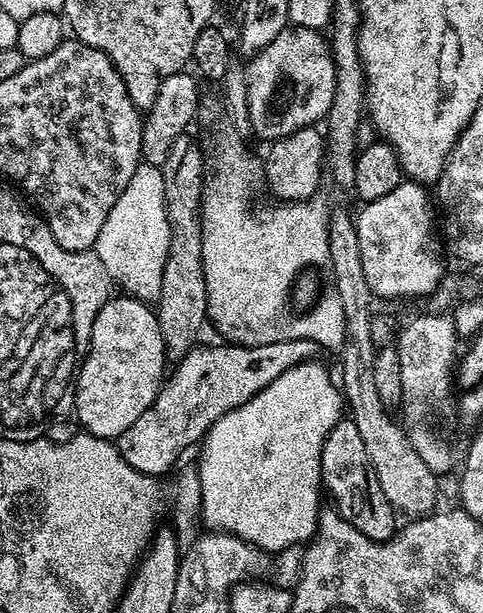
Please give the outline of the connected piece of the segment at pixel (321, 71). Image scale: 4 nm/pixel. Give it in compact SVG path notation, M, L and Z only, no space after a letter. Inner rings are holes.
M288 27L269 43L256 57L250 58L246 66L248 85L248 111L251 133L264 137L267 143L280 141L293 135L293 131L318 126L326 118L335 94L335 64L331 58L328 38L318 29Z

